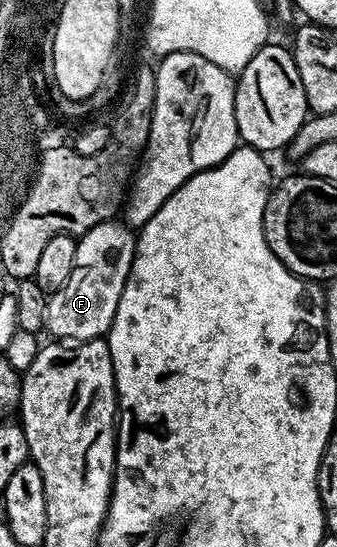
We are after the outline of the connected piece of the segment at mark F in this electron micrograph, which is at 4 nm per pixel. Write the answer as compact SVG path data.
M122 220L96 224L96 228L77 239L76 264L72 276L68 276L68 284L46 299L45 333L54 337L51 339L77 344L109 335L132 268L135 241L135 231Z

